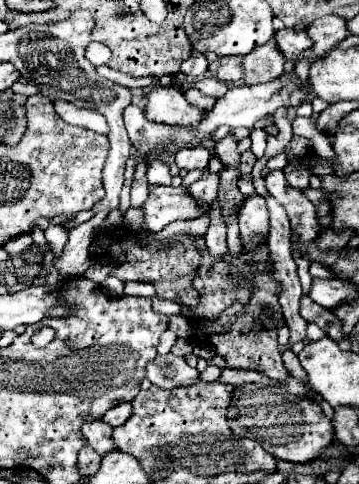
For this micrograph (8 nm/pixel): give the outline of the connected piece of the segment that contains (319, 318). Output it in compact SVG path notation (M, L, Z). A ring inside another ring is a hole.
M303 296L301 298L301 316L307 320L307 322L313 322L317 324L321 330L325 330L329 334L329 338L333 338L335 342L343 340L343 328L339 324L339 318L335 316L333 310L327 310L319 304L315 304L309 296Z

